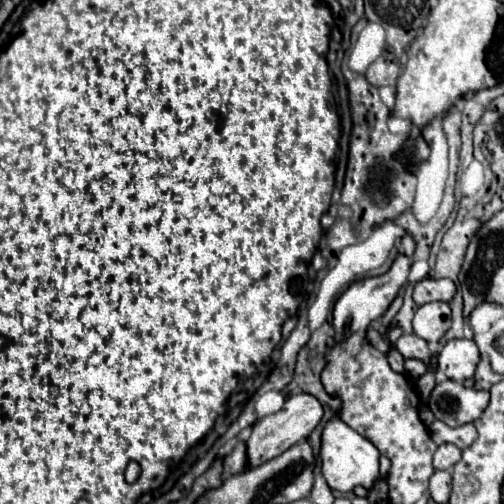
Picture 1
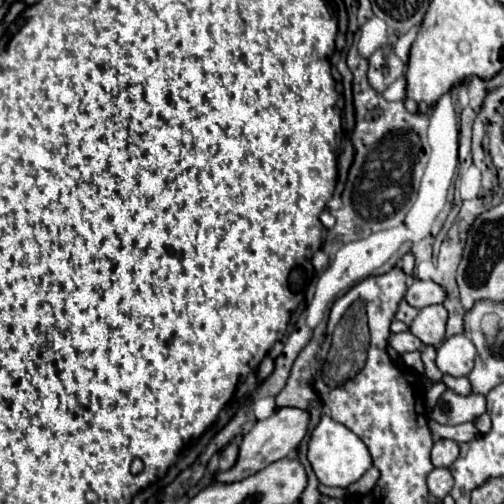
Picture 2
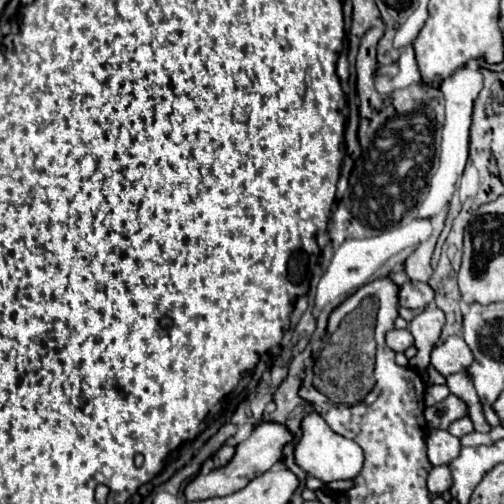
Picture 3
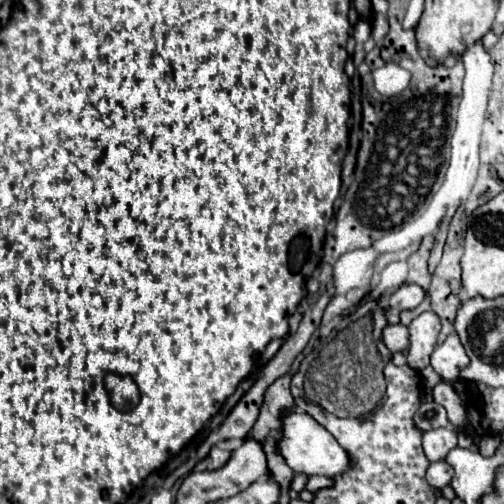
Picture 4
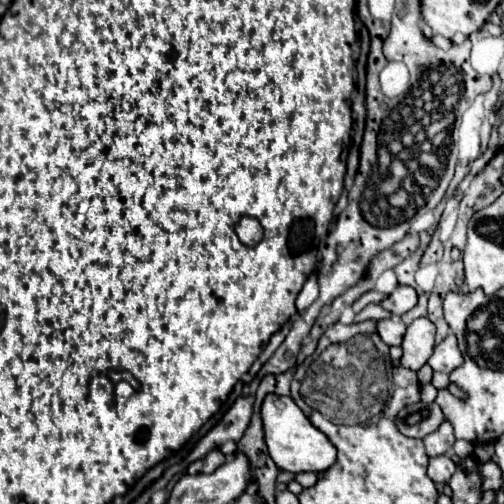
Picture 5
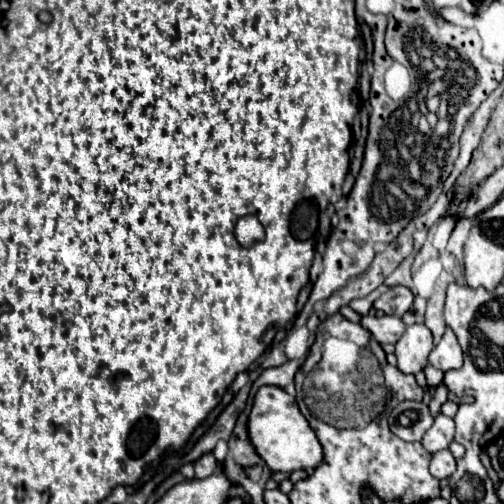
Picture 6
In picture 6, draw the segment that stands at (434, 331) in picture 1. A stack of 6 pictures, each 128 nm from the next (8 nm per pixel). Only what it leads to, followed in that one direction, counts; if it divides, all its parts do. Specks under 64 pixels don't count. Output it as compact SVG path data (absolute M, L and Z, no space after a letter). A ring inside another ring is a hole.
M412 324L396 342L398 370L404 374L418 374L428 364L432 350L432 334L424 324Z

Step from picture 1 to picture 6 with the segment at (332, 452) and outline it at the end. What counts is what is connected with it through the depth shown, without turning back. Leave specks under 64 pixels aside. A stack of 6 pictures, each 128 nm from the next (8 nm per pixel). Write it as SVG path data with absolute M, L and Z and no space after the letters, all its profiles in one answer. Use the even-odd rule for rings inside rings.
M264 386L256 392L252 410L248 414L248 436L256 454L268 464L272 472L314 470L322 462L322 446L300 414L296 398L276 386Z

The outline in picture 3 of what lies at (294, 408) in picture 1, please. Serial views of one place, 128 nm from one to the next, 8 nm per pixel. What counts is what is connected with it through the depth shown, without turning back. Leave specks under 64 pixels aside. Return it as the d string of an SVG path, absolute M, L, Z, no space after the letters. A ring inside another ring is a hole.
M260 422L254 428L252 436L236 446L234 458L224 468L216 468L216 470L212 470L206 476L198 474L198 476L194 476L190 480L190 484L184 490L186 502L192 502L192 500L208 500L208 498L216 498L216 496L228 496L232 492L242 490L250 480L254 480L256 476L268 472L276 462L280 462L280 458L282 458L282 446L286 442L290 442L290 440L292 440L292 434L286 430L286 426L272 424L272 422Z

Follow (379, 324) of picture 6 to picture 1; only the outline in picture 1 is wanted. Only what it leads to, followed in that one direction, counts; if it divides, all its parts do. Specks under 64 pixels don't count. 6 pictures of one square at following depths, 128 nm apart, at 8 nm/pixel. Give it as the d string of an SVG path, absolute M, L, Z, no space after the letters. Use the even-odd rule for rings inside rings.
M402 334L398 340L396 340L396 348L398 352L404 356L404 358L420 358L428 364L430 360L430 350L428 350L428 344L426 340L422 340L420 336L416 334Z

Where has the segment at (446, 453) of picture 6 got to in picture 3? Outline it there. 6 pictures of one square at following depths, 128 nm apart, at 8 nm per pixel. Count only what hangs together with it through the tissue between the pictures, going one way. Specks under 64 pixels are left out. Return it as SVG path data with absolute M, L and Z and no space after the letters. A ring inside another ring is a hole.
M436 466L430 470L428 474L428 490L430 494L438 496L442 492L446 492L452 486L452 474L448 466Z

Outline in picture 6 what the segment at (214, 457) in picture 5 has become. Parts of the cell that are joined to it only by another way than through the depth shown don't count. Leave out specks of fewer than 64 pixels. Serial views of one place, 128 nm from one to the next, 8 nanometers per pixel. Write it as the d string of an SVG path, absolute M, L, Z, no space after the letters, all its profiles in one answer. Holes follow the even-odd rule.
M204 454L194 462L194 470L196 470L196 478L208 478L218 470L218 462L214 460L212 454Z

